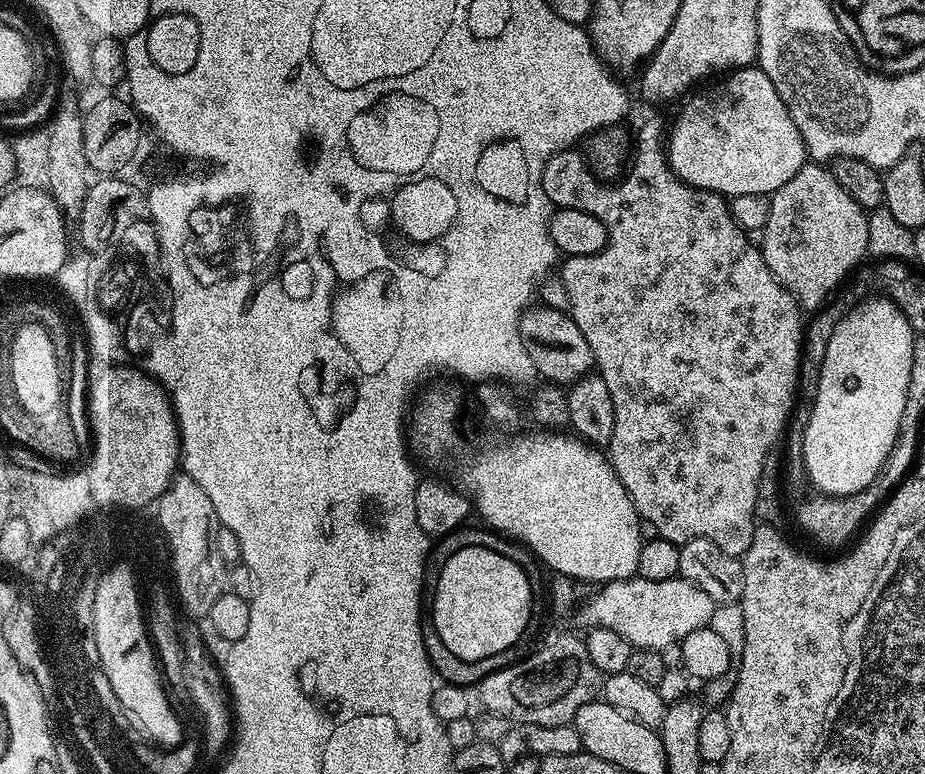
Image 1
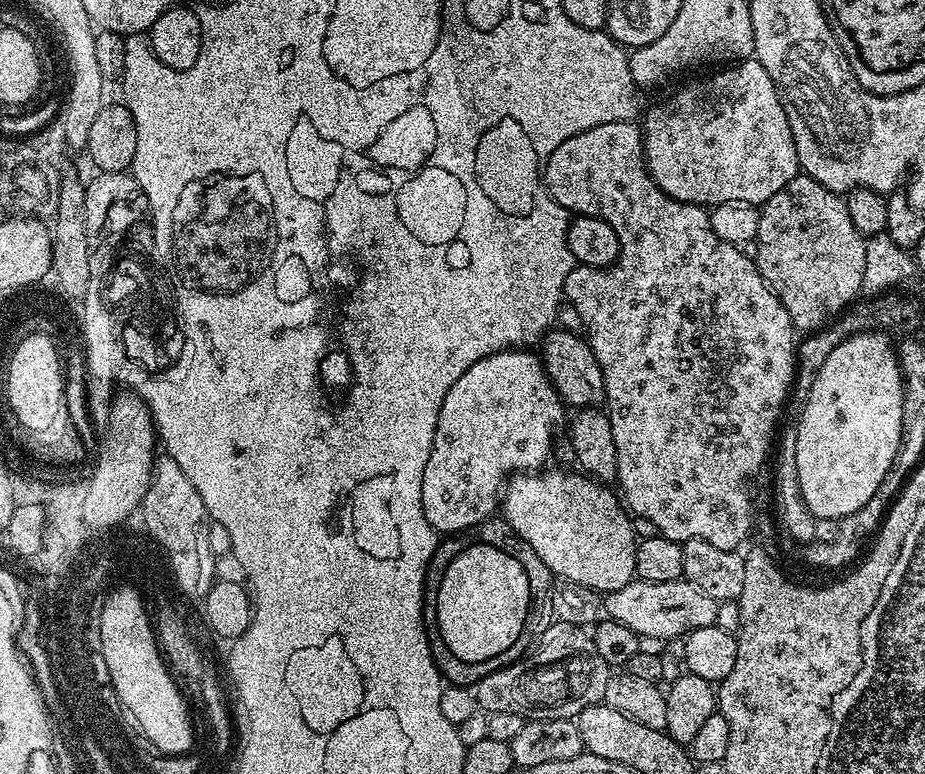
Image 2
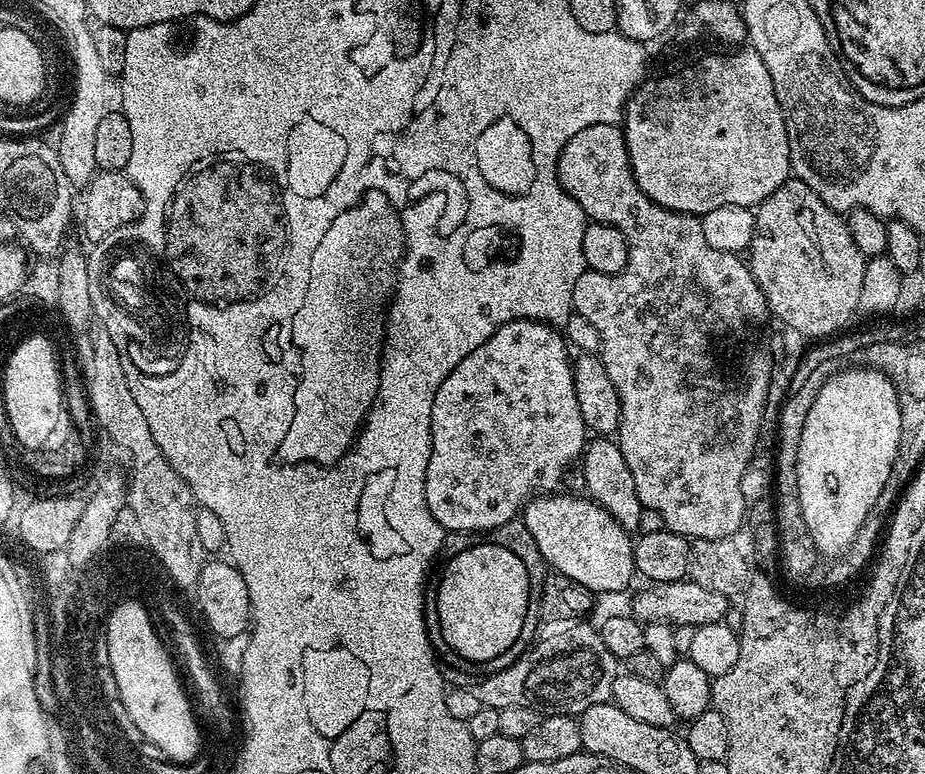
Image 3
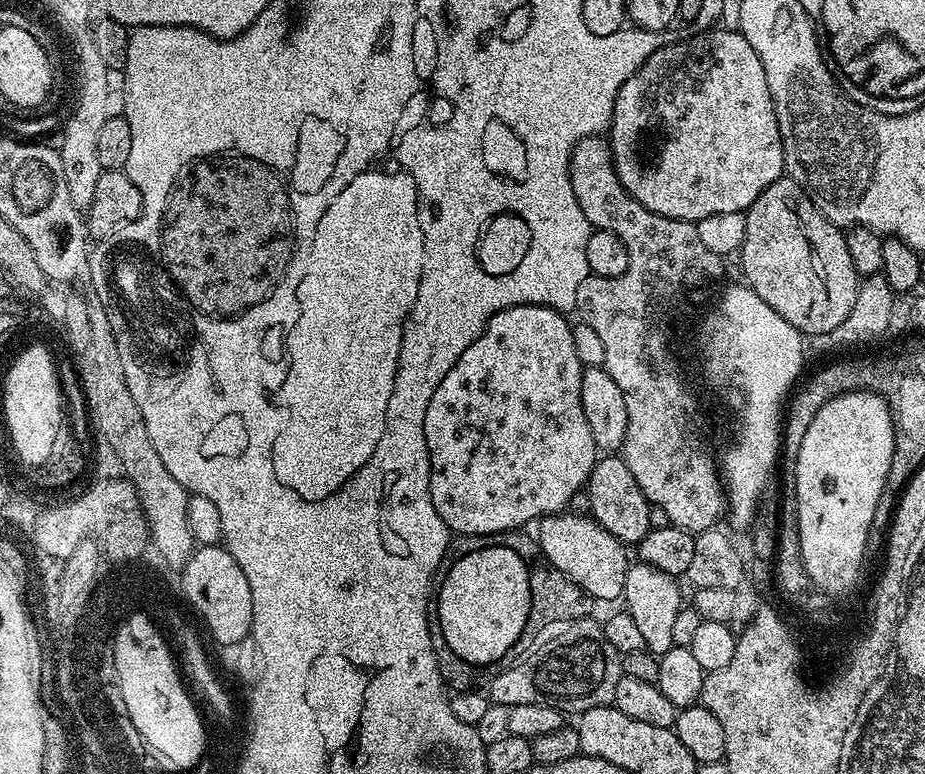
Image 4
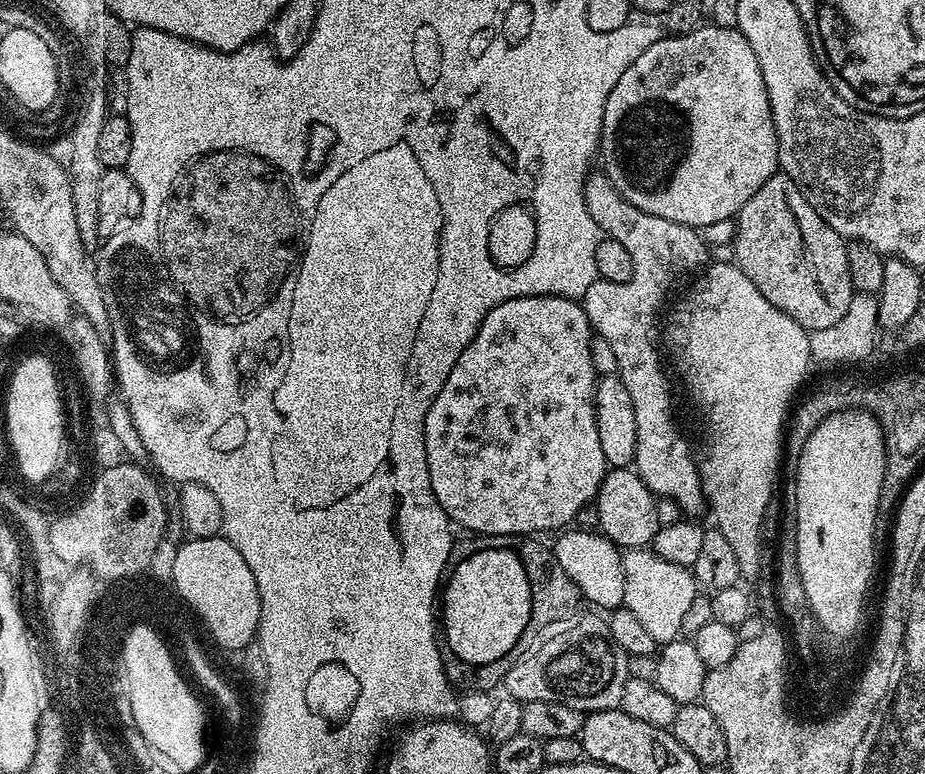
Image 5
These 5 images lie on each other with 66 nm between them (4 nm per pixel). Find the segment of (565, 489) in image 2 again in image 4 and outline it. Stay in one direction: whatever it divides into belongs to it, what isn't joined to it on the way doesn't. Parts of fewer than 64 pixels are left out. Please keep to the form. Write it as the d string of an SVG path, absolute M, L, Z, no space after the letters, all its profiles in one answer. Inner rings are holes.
M557 514L539 521L538 548L543 559L552 567L562 570L593 601L617 600L624 594L624 579L628 573L629 549L611 536L591 515Z

